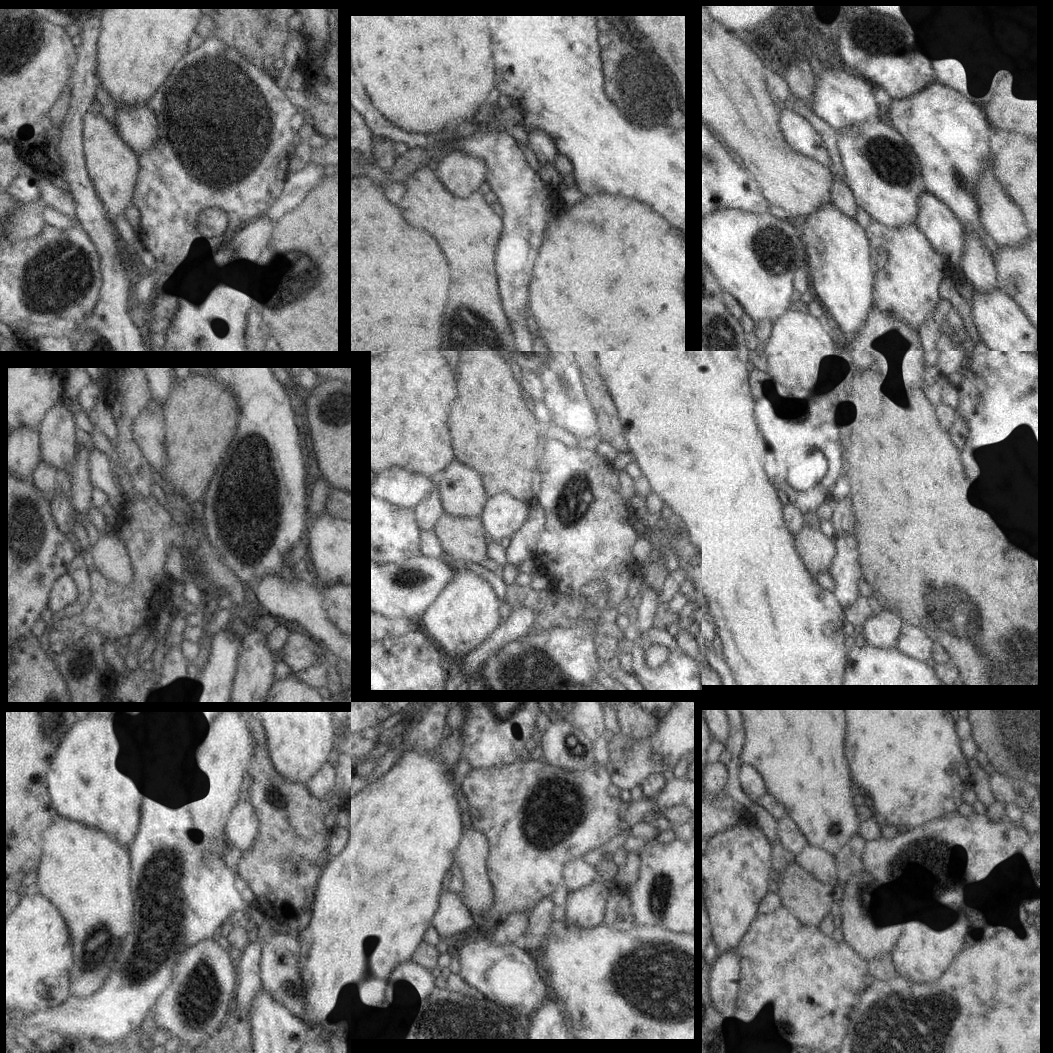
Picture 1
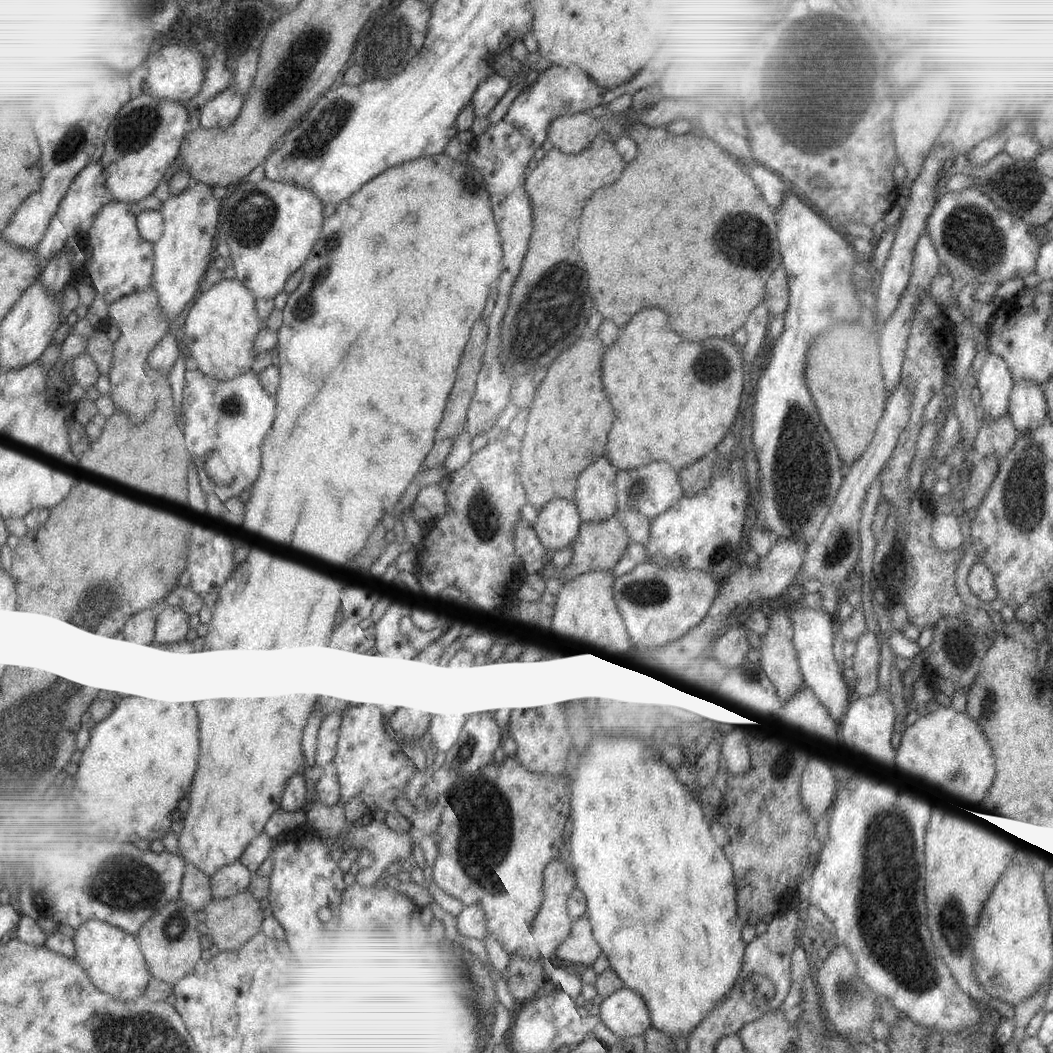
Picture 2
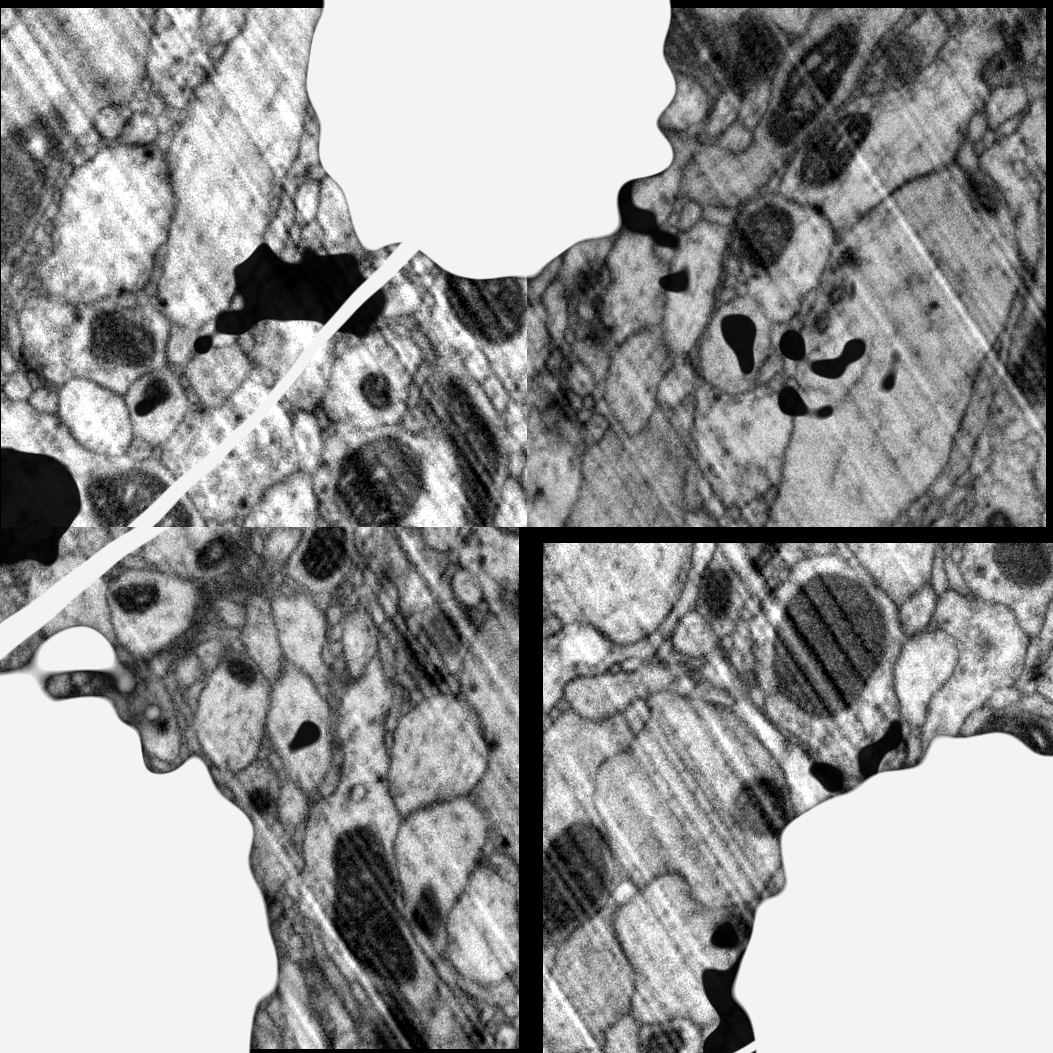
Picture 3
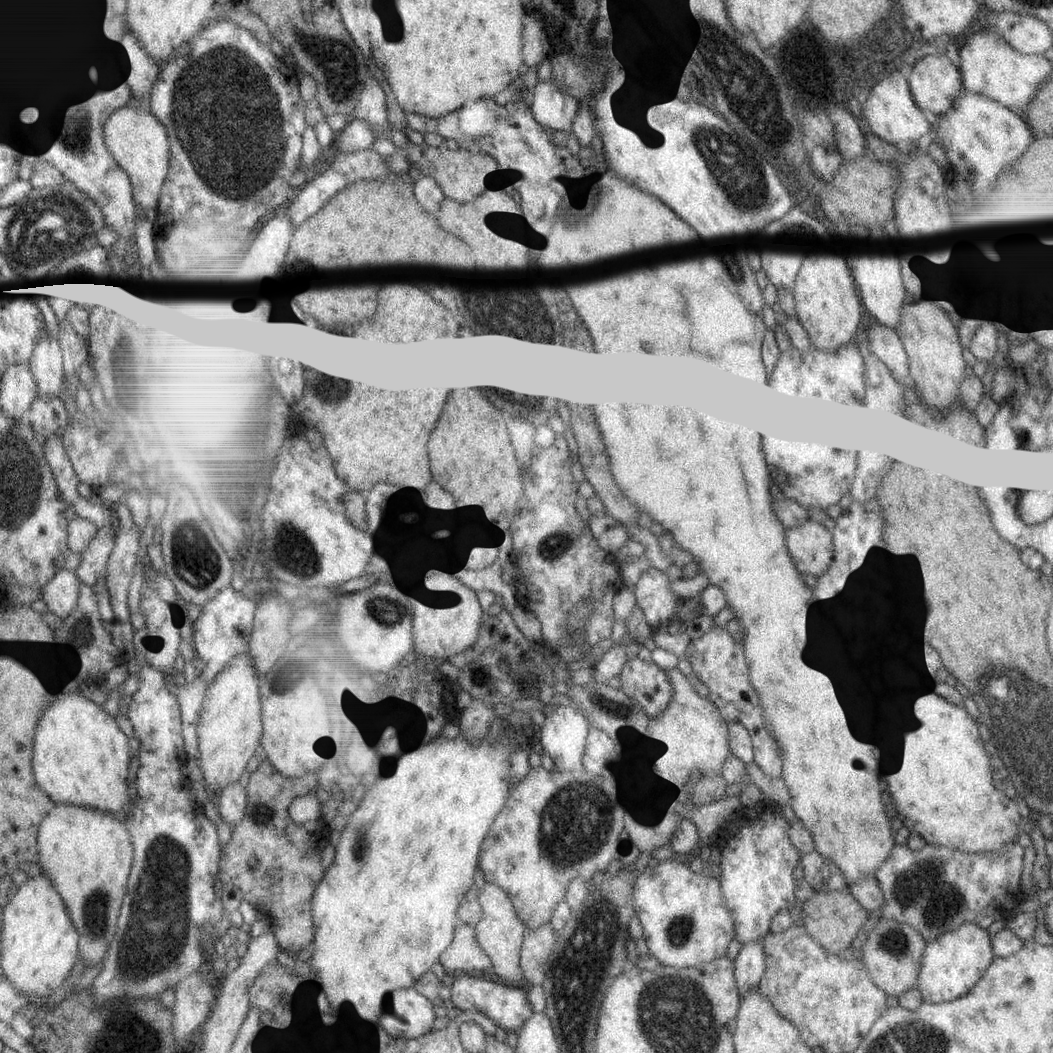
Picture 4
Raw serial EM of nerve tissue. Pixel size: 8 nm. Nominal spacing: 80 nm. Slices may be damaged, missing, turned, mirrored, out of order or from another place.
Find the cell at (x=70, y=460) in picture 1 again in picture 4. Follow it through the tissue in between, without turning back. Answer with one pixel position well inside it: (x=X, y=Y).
(x=47, y=364)

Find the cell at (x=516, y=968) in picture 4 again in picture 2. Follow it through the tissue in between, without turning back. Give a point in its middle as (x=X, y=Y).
(x=552, y=924)

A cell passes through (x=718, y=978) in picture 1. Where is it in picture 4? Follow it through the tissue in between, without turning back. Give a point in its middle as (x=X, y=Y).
(x=750, y=965)

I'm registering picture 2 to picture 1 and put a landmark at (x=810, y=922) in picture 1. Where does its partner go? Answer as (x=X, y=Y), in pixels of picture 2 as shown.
(x=235, y=944)

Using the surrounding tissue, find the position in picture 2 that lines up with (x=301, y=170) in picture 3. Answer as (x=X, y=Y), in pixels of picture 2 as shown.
(x=318, y=716)

